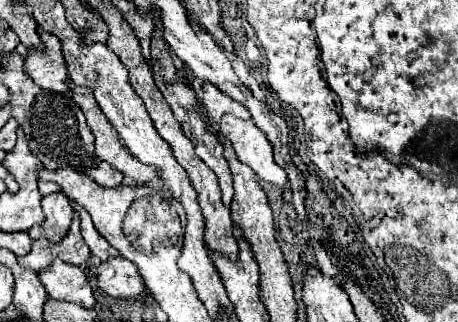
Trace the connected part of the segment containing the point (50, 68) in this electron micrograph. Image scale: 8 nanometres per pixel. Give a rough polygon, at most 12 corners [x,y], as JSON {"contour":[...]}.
{"contour":[[38,32],[44,50],[28,48],[24,72],[44,90],[66,92],[60,40]]}

